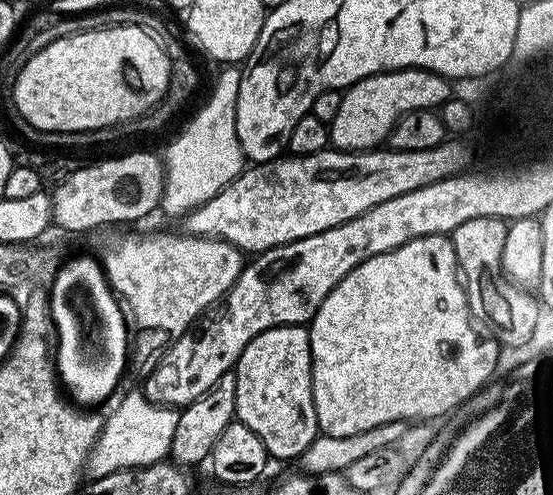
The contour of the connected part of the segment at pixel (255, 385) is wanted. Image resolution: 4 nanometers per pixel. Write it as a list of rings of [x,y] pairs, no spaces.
[[[276,326],[255,336],[255,340],[251,340],[247,348],[243,348],[243,356],[239,356],[235,373],[236,421],[251,428],[251,432],[255,432],[259,440],[263,440],[263,448],[270,459],[300,459],[305,449],[319,437],[313,403],[313,357],[308,329],[305,326]]]

